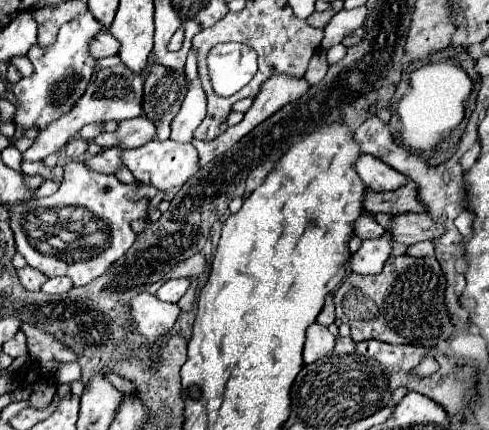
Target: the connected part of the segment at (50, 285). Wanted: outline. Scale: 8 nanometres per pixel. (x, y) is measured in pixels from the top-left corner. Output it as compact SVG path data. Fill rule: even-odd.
M62 276L62 278L48 278L48 282L42 284L42 292L44 294L64 294L72 288L70 278Z

